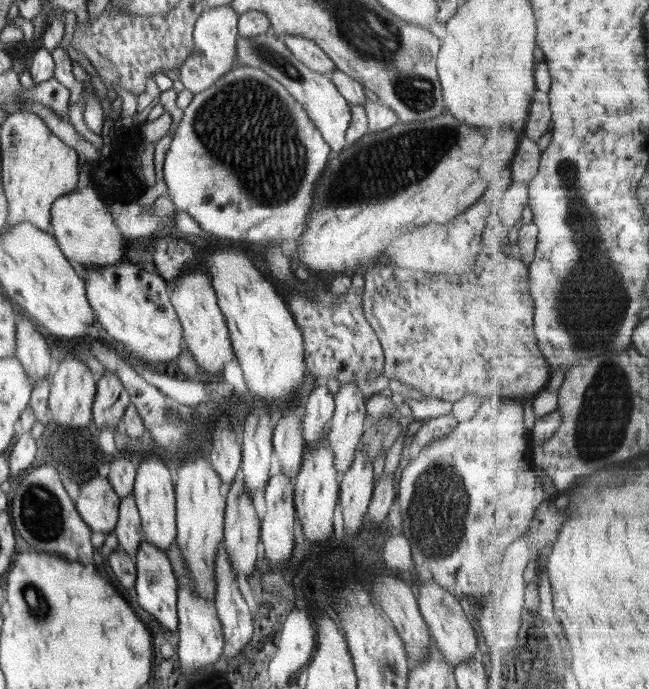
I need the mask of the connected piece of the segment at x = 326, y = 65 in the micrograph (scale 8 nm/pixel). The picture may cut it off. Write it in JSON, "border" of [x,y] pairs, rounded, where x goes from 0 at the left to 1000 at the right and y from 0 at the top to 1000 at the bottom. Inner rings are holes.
{"border":[[[439,51],[444,73],[475,99],[508,112],[519,99],[515,89],[481,58],[467,52]]]}

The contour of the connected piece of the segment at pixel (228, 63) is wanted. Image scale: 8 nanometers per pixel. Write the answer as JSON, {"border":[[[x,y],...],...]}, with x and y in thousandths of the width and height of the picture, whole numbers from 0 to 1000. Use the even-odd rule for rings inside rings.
{"border":[[[348,6],[327,12],[317,9],[302,28],[296,75],[274,103],[276,116],[299,138],[324,128],[364,96],[367,25],[370,22],[357,15],[357,6]]]}

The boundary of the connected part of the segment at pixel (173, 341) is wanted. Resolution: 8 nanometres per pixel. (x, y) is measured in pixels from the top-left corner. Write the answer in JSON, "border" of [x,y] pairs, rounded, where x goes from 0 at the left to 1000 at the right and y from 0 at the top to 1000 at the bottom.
{"border":[[[191,382],[131,389],[123,401],[133,409],[134,435],[163,479],[166,495],[179,493],[188,508],[228,525],[262,525],[280,512],[282,476],[260,435],[263,415],[240,395],[227,395],[213,382]]]}

